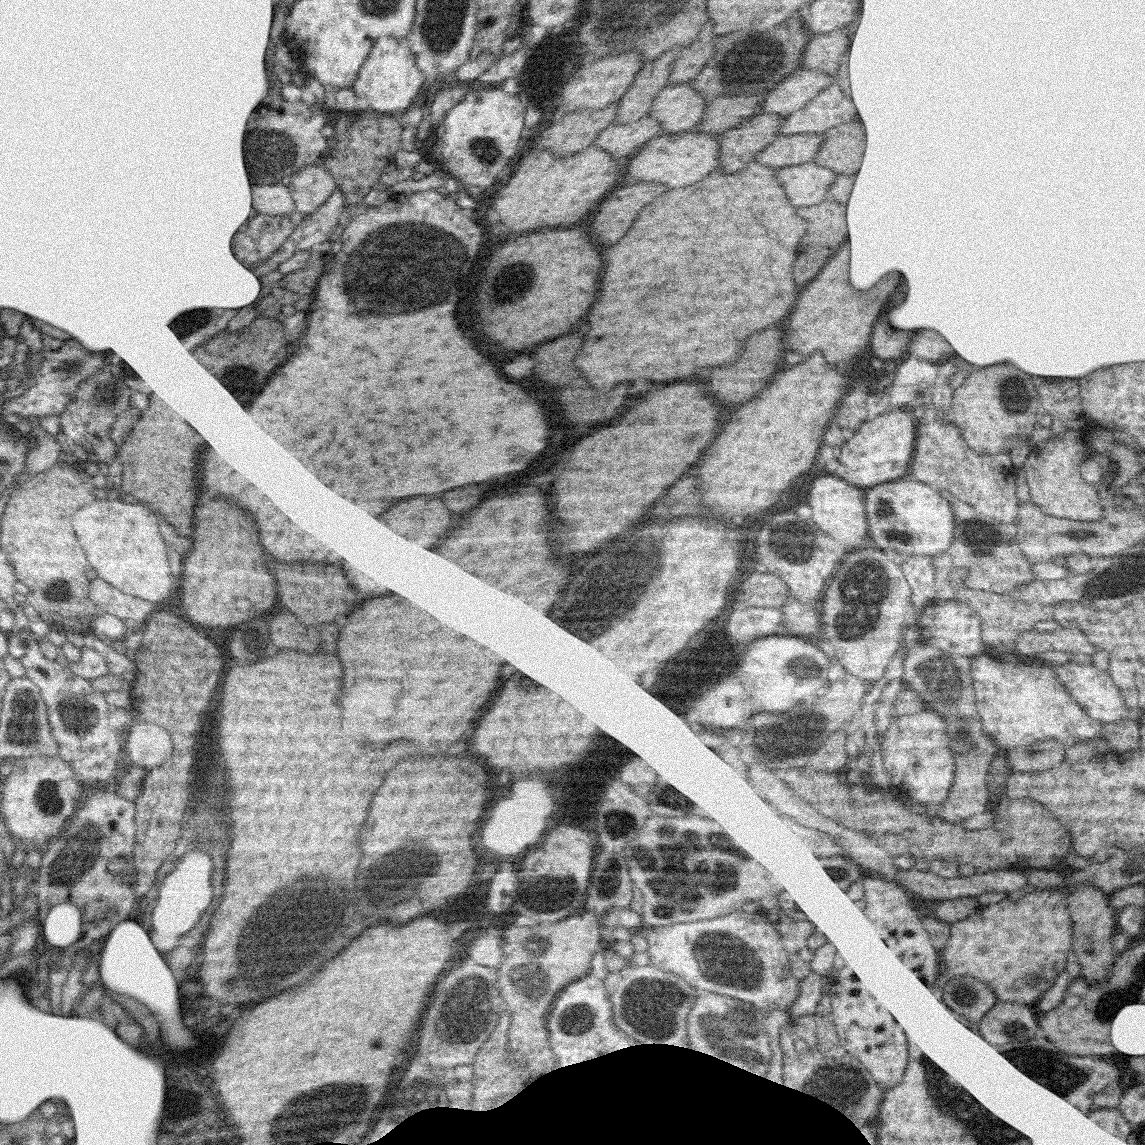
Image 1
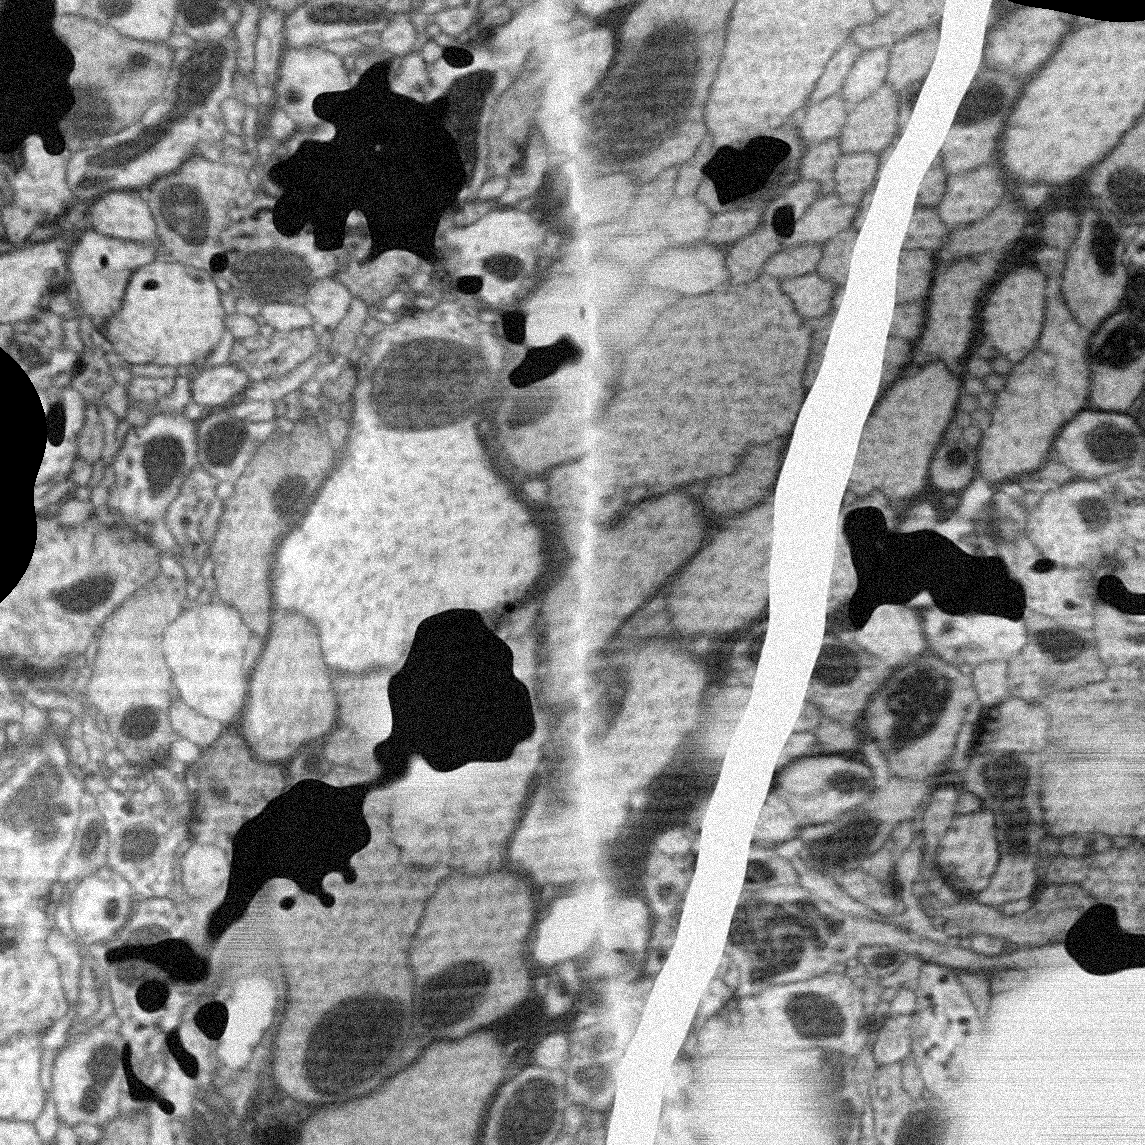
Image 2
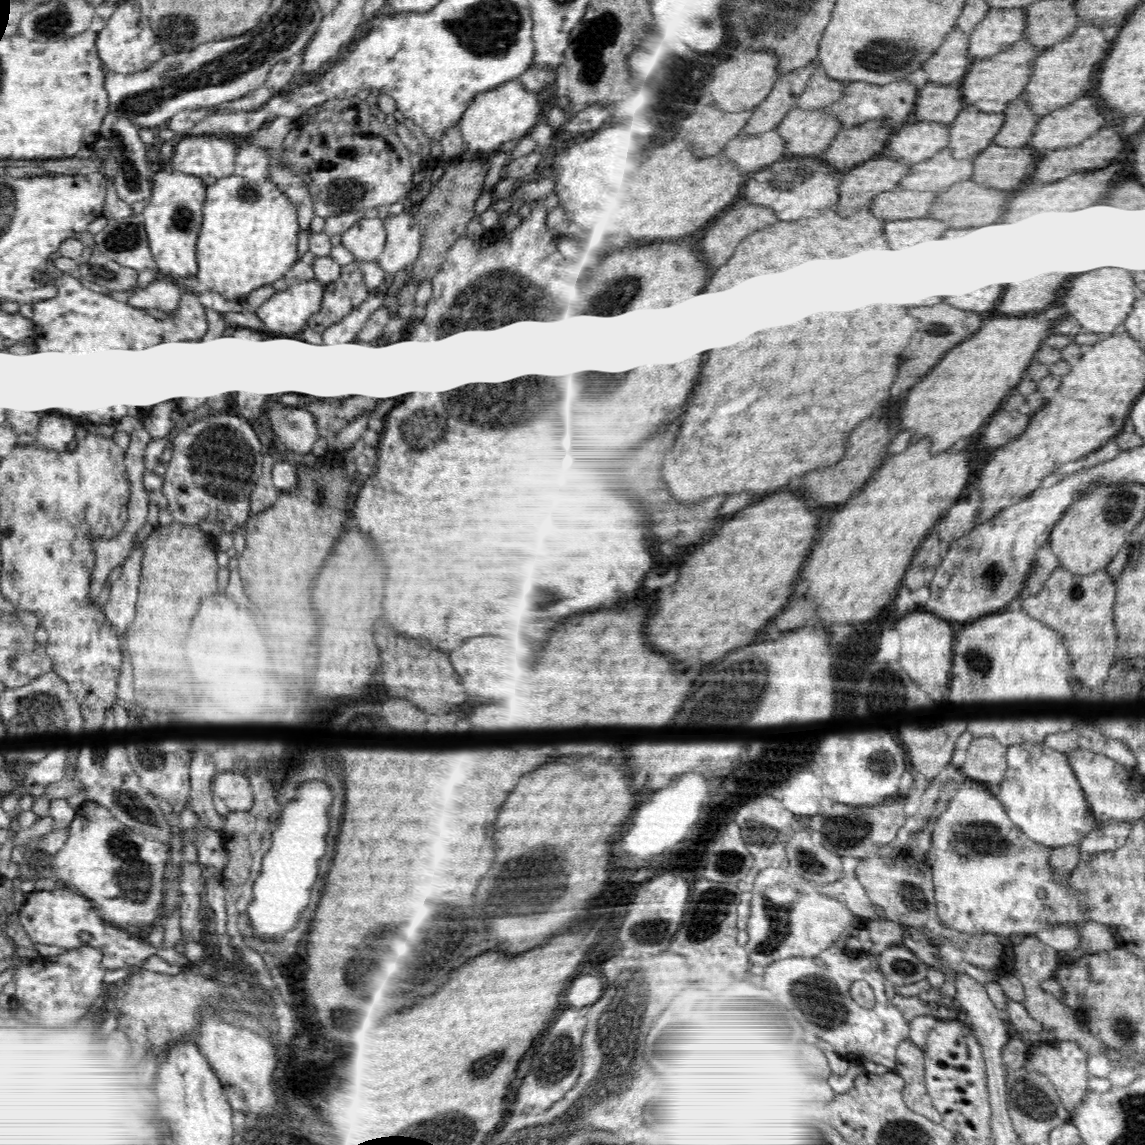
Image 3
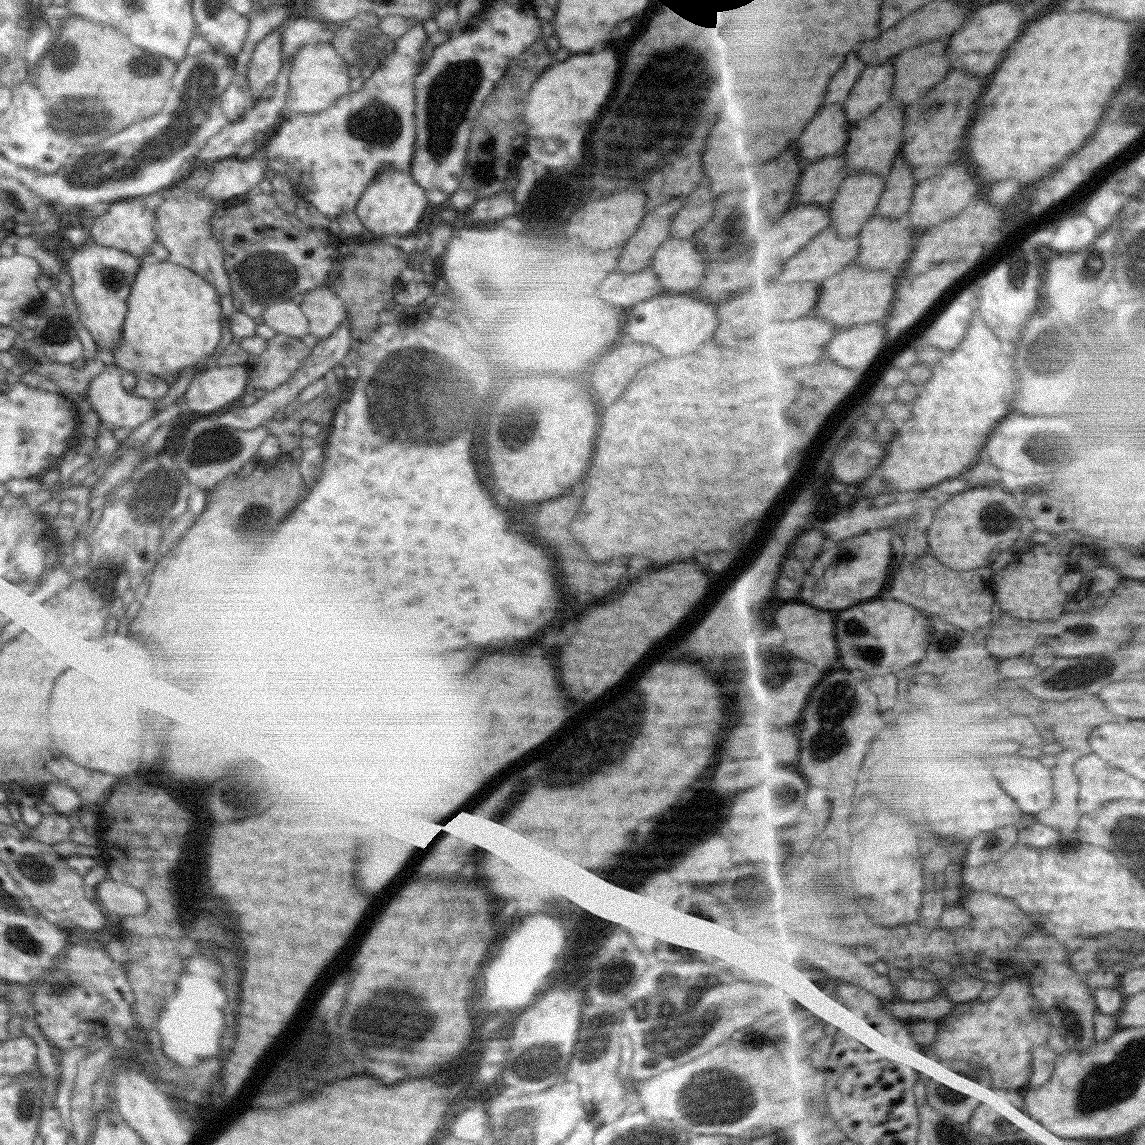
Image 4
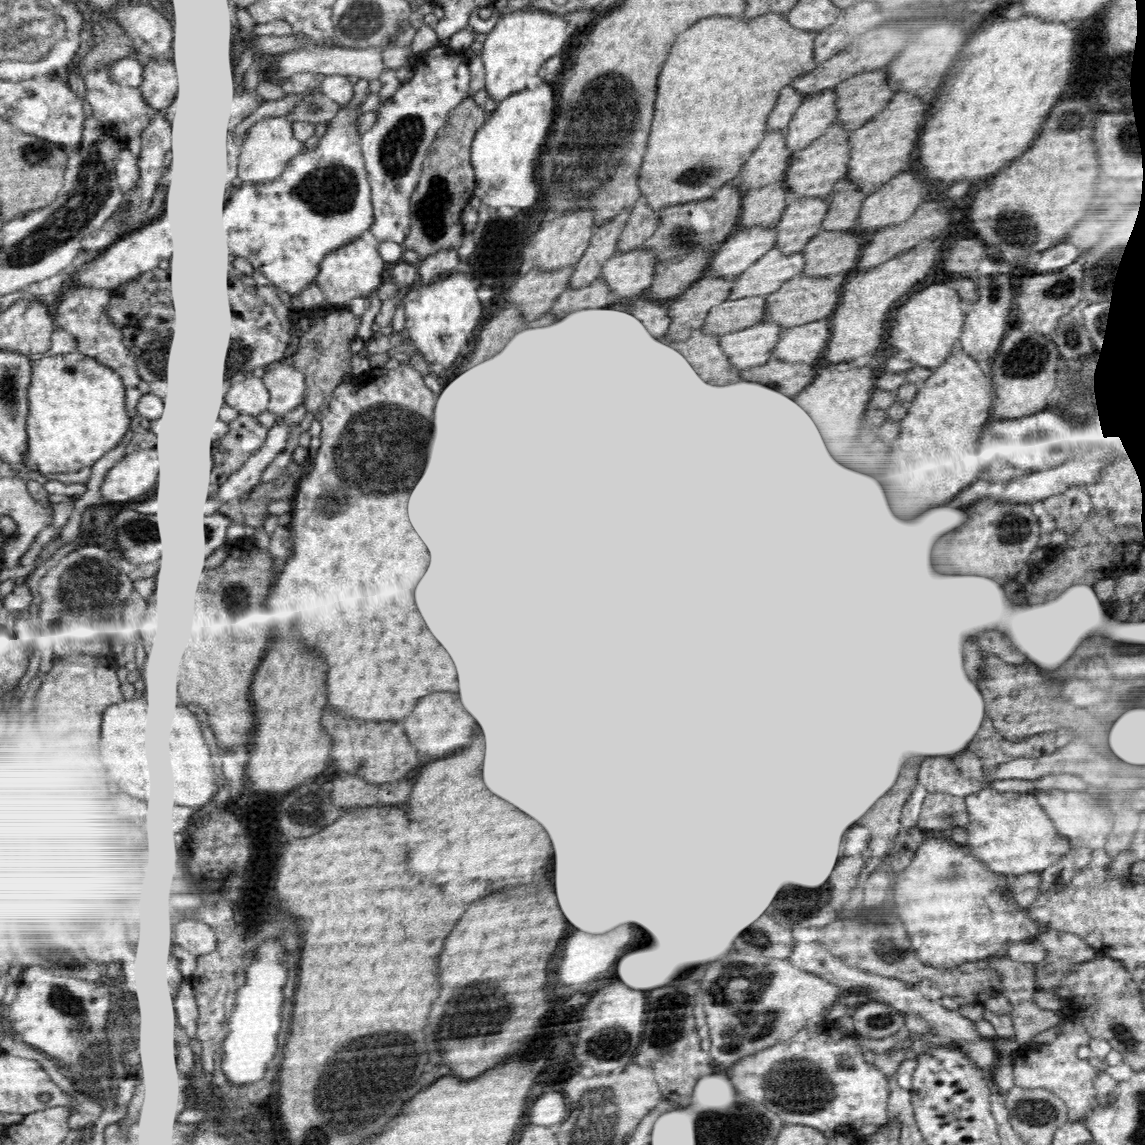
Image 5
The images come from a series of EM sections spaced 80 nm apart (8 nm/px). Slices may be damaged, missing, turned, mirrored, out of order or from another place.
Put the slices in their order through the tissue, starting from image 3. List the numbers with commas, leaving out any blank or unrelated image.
3, 5, 4, 1, 2

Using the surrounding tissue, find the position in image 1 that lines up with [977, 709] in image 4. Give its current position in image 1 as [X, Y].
[1025, 610]

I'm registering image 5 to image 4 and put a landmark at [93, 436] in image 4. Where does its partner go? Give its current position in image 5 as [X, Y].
[12, 542]

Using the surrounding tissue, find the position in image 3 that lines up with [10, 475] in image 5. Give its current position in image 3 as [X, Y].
[170, 280]

